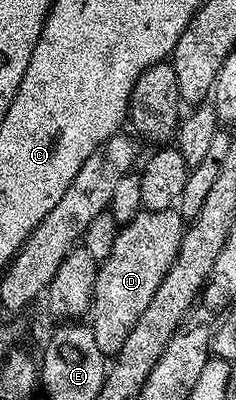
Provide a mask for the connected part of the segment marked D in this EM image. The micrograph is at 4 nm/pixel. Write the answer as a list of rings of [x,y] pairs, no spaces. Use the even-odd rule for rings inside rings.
[[[173,208],[158,212],[142,210],[135,218],[131,218],[131,222],[118,227],[111,254],[100,261],[97,269],[91,309],[95,346],[99,346],[105,357],[117,355],[123,342],[127,342],[127,334],[131,334],[131,326],[139,322],[139,314],[147,310],[155,290],[159,290],[159,282],[163,282],[167,270],[171,270],[171,262],[175,262],[175,254],[186,227],[180,211]]]

